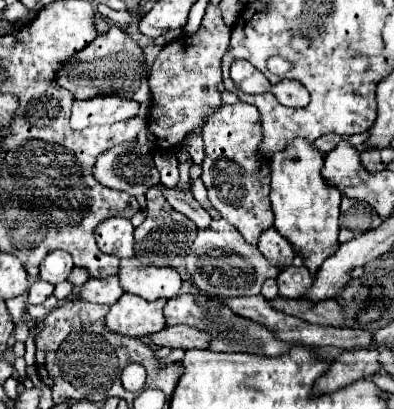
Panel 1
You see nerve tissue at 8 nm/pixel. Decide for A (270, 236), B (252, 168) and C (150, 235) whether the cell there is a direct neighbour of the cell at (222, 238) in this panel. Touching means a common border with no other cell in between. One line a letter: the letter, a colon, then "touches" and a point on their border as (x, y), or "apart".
A: touches (268, 257)
B: touches (238, 231)
C: touches (191, 248)

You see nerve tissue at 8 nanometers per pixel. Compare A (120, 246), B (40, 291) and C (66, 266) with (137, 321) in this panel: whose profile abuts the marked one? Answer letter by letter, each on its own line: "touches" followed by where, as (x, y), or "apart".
A: apart
B: apart
C: apart

